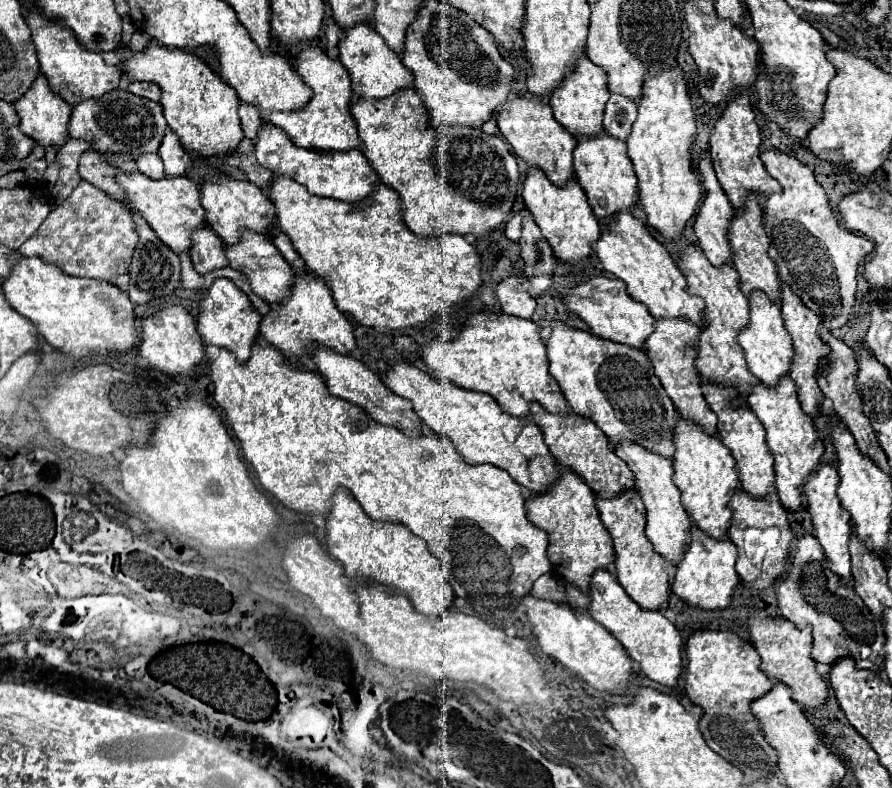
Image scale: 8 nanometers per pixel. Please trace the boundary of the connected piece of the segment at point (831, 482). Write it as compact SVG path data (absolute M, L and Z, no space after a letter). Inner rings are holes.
M822 466L820 470L816 470L808 484L804 486L804 494L808 500L808 512L812 516L812 524L816 530L816 538L824 550L824 560L828 562L828 568L840 578L842 584L850 584L852 576L850 576L850 552L848 552L848 544L850 544L850 514L840 506L836 488L840 484L840 476L836 472L834 466Z

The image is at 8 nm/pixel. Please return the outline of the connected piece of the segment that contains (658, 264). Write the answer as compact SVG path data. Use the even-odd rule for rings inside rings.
M630 212L618 214L616 218L610 220L610 228L606 228L602 232L600 240L594 242L594 252L596 252L598 260L604 264L604 270L618 276L620 280L624 280L626 286L628 286L628 294L636 302L646 304L654 318L684 318L684 320L696 324L698 328L704 328L704 300L700 300L700 298L692 296L690 292L686 292L688 282L686 282L684 274L680 272L680 268L676 266L676 262L670 258L666 248L660 242L656 242L654 236L650 236L648 228L640 220L636 220Z

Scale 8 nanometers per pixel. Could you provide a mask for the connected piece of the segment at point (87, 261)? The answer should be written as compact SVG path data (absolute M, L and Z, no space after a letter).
M82 180L80 186L76 186L74 192L48 214L36 234L18 250L22 256L38 256L56 264L68 276L110 282L116 276L128 272L136 240L138 236L132 214L120 202L100 192L100 188Z

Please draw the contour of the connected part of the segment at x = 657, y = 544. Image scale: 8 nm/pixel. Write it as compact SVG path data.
M624 442L624 446L616 446L614 452L618 458L622 458L628 464L628 468L632 470L632 474L636 478L636 490L646 506L646 512L648 512L646 514L648 540L652 542L654 550L662 558L666 558L668 562L678 566L684 556L684 550L688 548L692 524L690 524L690 518L680 502L680 490L676 488L674 480L672 480L672 476L674 476L672 460L656 456L652 452L644 452L644 448L640 448L640 444L626 444L626 442Z

